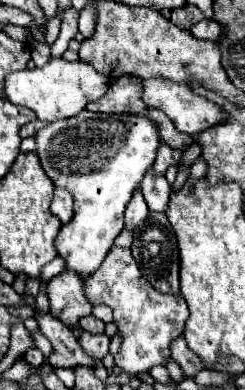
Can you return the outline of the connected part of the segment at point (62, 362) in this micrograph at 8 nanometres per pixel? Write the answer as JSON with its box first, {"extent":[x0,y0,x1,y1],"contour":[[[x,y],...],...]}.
{"extent":[36,312,96,368],"contour":[[[36,312],[36,322],[40,332],[52,342],[54,352],[48,358],[48,362],[54,368],[74,368],[76,364],[88,364],[88,366],[96,366],[94,360],[84,354],[84,350],[80,348],[76,336],[72,334],[72,330],[58,320],[56,316],[52,316],[50,312]]]}

